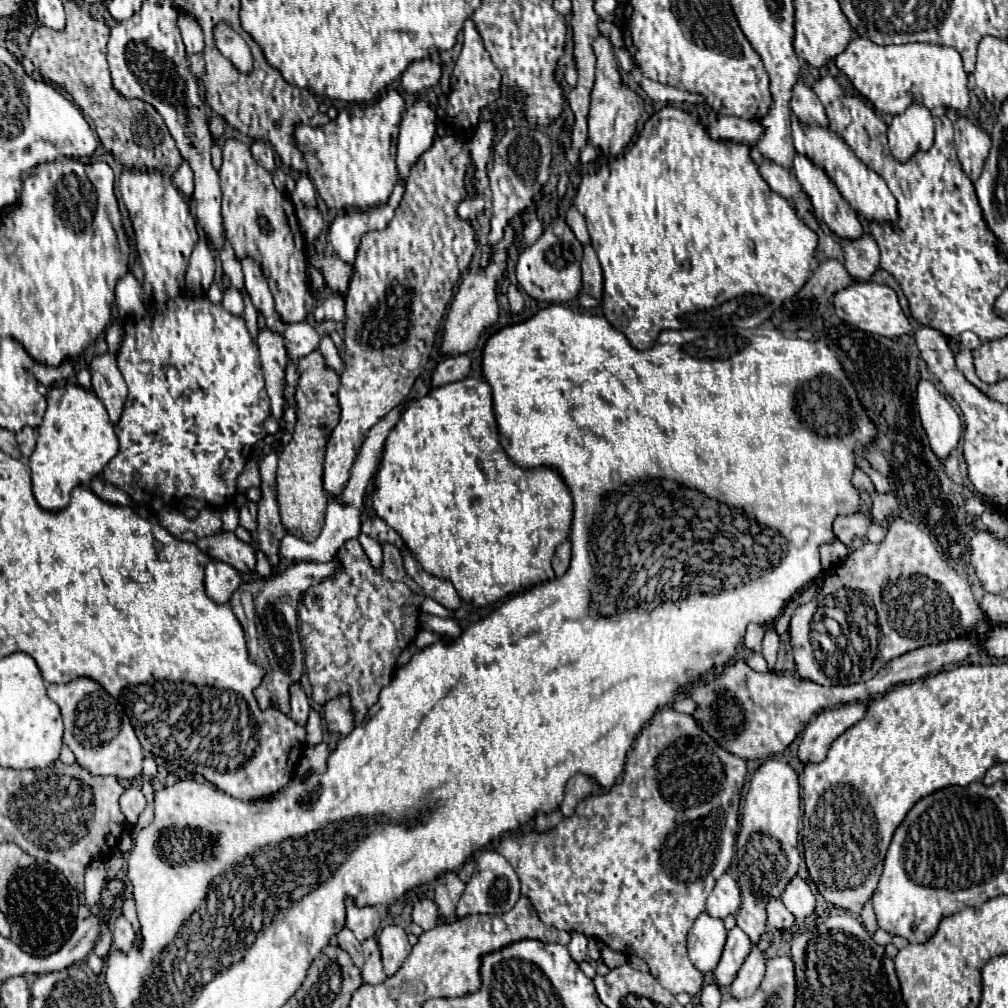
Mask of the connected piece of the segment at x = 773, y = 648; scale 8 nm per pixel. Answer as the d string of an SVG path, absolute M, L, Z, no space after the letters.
M769 628L763 636L763 644L761 644L761 654L767 660L769 668L775 666L775 656L777 656L777 648L779 648L779 636L773 628Z

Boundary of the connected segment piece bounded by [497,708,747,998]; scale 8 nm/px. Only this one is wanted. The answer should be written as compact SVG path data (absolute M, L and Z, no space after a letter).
M663 708L639 732L639 736L633 744L633 750L627 756L621 784L613 784L611 790L605 794L591 794L591 796L583 798L575 806L575 812L569 818L563 818L555 828L551 828L547 832L537 832L537 830L513 832L517 836L509 834L509 836L501 838L497 852L503 858L507 858L507 862L517 872L517 876L521 880L521 894L531 898L543 924L553 926L557 930L565 930L565 932L581 932L587 938L595 936L599 942L603 942L605 946L609 946L617 952L623 952L625 956L639 956L649 964L649 970L659 980L659 984L663 984L671 994L687 992L691 998L695 998L703 988L703 972L699 972L691 964L691 960L687 956L685 936L687 936L687 930L691 928L691 924L695 922L695 918L705 910L705 900L711 894L715 880L725 874L725 870L729 868L731 858L735 854L735 838L737 838L737 830L739 830L739 820L737 820L739 818L739 800L741 800L745 776L747 776L745 760L723 750L705 730L701 730L697 726L693 716L675 712L671 708Z

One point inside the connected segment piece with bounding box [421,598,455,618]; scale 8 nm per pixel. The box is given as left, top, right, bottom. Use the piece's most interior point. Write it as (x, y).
(429, 606)

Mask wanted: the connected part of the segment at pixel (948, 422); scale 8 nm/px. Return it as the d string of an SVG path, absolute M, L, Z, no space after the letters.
M921 380L917 384L917 410L931 450L941 460L947 458L961 438L959 414L929 380Z

